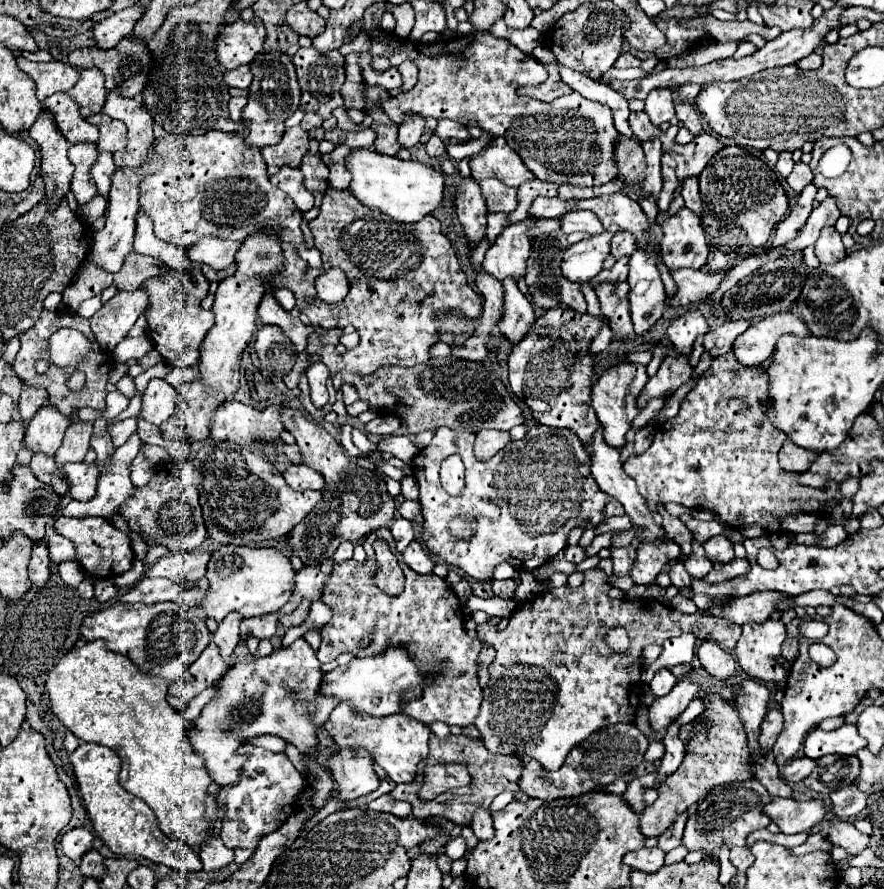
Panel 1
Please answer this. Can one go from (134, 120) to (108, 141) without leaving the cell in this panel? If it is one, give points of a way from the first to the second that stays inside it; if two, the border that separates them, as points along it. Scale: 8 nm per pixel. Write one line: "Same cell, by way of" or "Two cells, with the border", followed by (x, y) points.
Two cells, with the border (103, 110), (111, 118), (122, 120), (127, 129), (124, 149), (112, 153)

